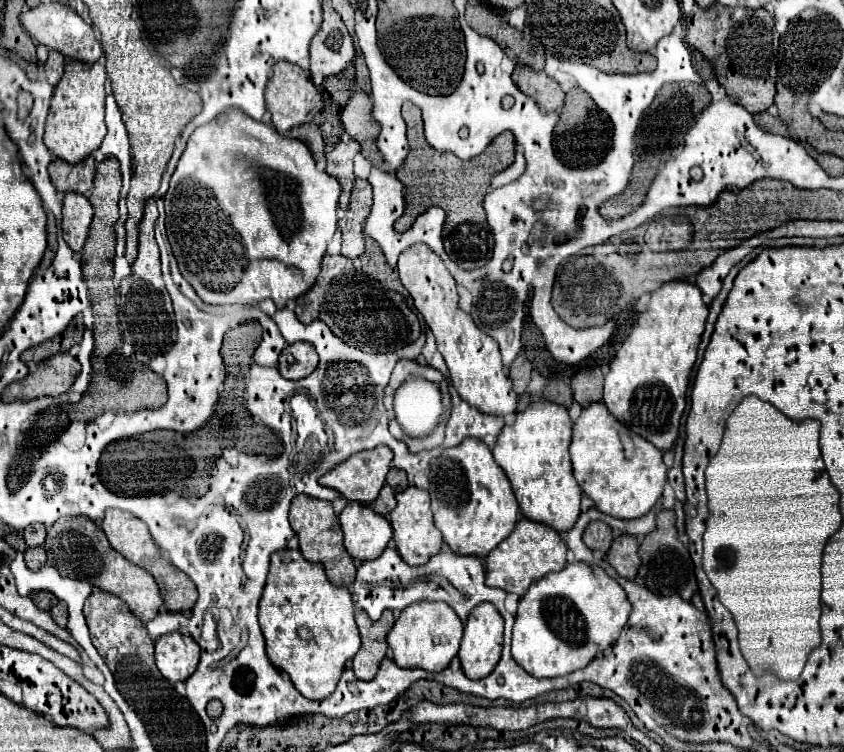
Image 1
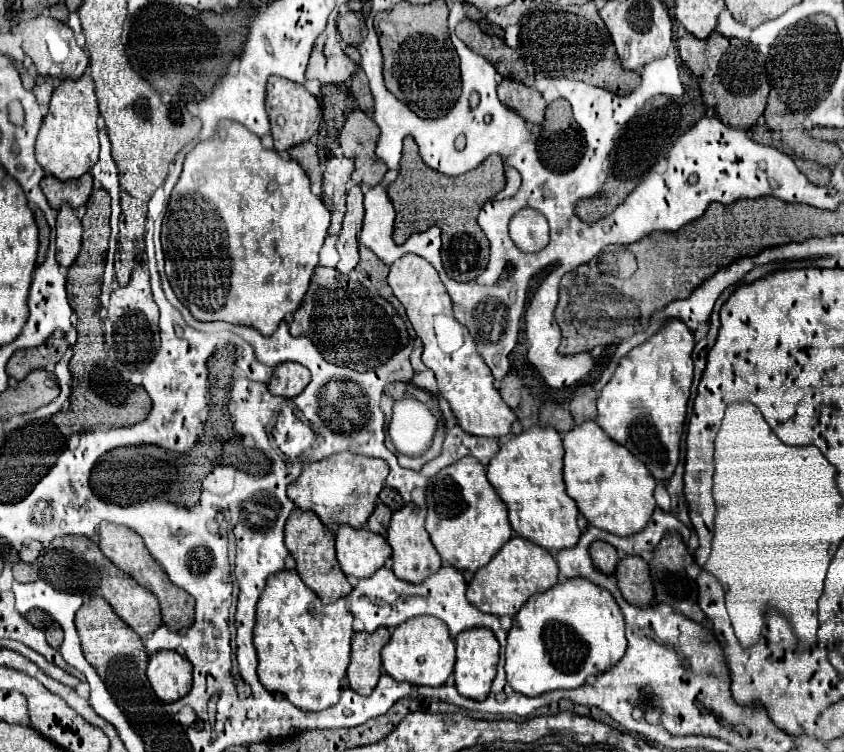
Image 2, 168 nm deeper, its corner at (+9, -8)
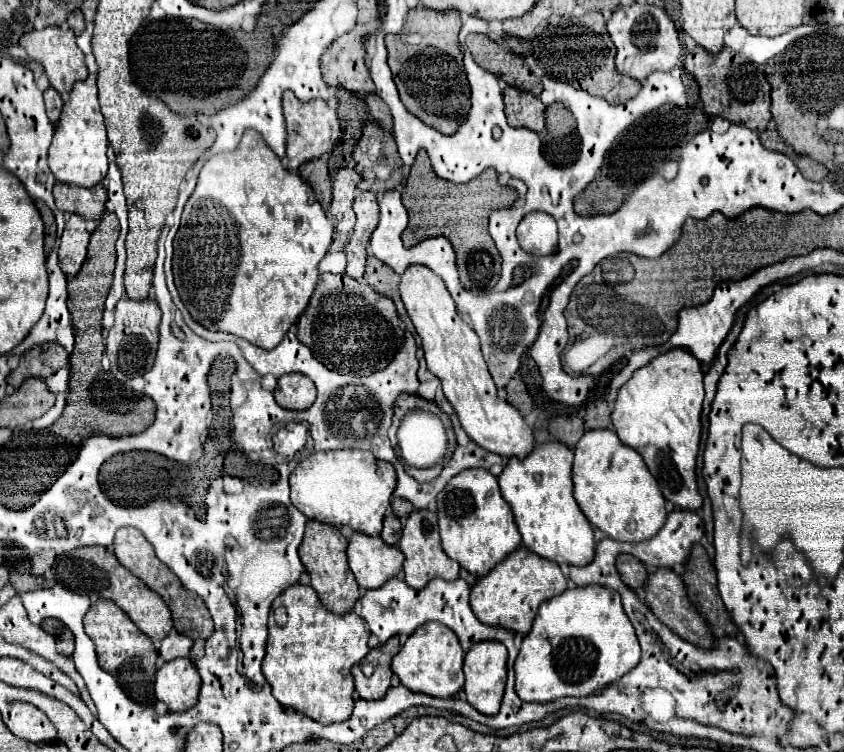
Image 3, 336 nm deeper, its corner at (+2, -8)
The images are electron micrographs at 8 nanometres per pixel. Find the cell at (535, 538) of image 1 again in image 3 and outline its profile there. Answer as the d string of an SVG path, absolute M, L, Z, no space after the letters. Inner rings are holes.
M520 546L472 586L470 606L484 624L502 626L512 632L528 634L528 630L532 628L532 620L538 612L538 606L544 600L562 594L564 590L566 590L566 576L562 574L560 566Z

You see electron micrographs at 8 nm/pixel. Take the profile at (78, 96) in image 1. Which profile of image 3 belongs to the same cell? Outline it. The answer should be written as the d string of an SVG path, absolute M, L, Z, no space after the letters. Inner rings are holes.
M92 70L86 82L74 84L70 98L64 102L60 120L56 124L56 132L48 152L48 166L58 182L92 188L98 184L108 172L108 158L106 158L108 138L104 116L98 104L98 88L96 88L96 72Z

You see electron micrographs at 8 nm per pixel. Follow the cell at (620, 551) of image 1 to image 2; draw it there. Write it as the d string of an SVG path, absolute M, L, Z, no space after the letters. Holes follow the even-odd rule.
M627 556L619 562L615 572L621 594L629 604L637 608L649 608L655 604L653 580L649 574L649 564L641 556Z

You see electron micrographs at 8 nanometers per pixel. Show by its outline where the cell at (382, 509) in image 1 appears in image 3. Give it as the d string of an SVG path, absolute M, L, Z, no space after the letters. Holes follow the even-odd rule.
M390 514L384 518L384 528L380 532L380 538L386 542L386 544L396 544L400 540L400 532L402 532L402 522Z

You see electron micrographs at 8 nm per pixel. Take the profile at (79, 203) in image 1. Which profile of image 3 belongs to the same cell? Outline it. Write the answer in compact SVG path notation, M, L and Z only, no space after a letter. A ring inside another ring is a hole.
M72 214L66 222L66 228L60 238L60 268L66 272L66 276L74 276L84 258L86 258L86 248L88 248L88 230L86 230L86 220L78 214Z

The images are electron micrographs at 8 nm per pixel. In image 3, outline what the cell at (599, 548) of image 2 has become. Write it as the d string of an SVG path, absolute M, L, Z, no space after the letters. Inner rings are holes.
M630 554L618 556L616 568L620 572L620 578L630 586L630 588L640 588L646 582L648 570L642 566L642 562Z

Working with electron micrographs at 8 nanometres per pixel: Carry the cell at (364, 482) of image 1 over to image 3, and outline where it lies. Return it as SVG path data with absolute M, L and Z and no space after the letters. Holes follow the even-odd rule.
M364 450L312 452L290 474L292 504L308 518L330 526L352 526L368 536L380 534L386 506L396 488L396 470Z

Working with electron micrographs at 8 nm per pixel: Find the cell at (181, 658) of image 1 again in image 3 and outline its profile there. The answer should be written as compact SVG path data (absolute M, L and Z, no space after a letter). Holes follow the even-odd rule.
M174 658L158 668L154 692L168 710L184 712L198 702L200 684L200 674L192 662L188 658Z

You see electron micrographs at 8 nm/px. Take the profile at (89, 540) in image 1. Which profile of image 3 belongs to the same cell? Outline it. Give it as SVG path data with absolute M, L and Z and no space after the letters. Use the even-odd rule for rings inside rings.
M82 546L58 556L52 566L52 574L60 586L72 592L114 600L150 640L162 640L172 630L172 616L164 600L118 560L114 560L114 554L104 546Z

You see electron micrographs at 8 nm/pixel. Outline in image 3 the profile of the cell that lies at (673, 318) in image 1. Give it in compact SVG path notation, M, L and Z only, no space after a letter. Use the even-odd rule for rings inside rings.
M686 348L658 354L646 368L638 368L628 384L620 388L612 410L612 424L618 438L642 454L648 470L662 484L662 494L682 510L698 510L702 496L696 486L696 456L700 444L702 412L702 364Z

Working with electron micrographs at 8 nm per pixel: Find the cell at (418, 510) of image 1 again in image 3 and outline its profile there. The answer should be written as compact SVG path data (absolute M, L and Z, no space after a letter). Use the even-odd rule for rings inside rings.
M414 510L406 520L404 520L404 530L402 538L398 542L400 552L404 554L404 580L410 588L420 590L424 588L432 578L444 578L444 580L456 580L458 578L458 562L448 558L440 546L440 536L438 536L438 518L430 510Z

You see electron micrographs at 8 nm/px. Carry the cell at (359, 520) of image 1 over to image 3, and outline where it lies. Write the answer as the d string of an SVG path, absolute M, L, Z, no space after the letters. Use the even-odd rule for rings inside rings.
M360 532L350 536L346 554L350 570L362 588L382 586L388 578L396 576L404 564L404 554L396 546Z

